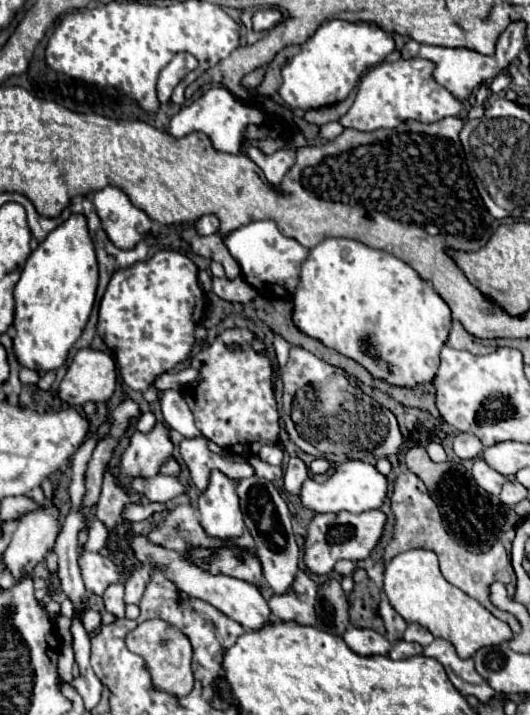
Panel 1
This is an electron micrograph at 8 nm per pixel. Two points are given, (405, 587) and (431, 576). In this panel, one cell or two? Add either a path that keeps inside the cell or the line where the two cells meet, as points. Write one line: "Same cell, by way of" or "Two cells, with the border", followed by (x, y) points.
Same cell, by way of (412, 584)

